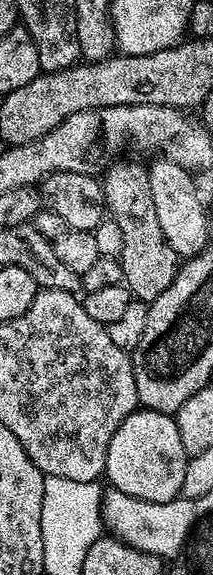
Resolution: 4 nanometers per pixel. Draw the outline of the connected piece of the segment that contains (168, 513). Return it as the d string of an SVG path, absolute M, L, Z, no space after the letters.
M109 486L100 497L105 528L123 543L128 543L139 551L159 555L161 559L165 559L177 548L181 548L181 540L184 539L185 531L188 531L192 524L197 506L197 500L183 497L177 497L165 503L142 501L138 497L130 497L126 493L122 493L113 486Z

